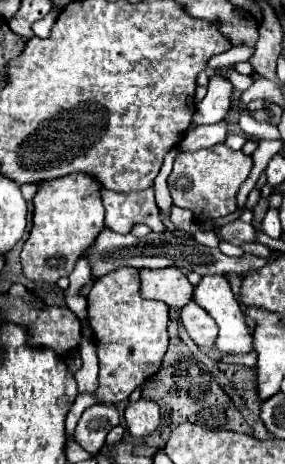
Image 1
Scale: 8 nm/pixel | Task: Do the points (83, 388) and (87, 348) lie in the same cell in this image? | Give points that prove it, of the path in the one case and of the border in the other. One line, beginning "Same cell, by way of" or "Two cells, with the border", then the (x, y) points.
Same cell, by way of (83, 381)

